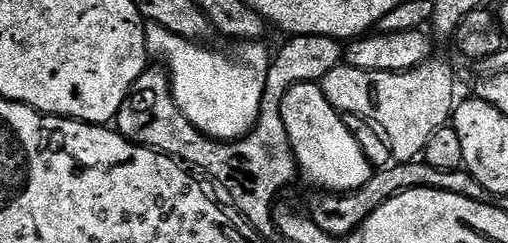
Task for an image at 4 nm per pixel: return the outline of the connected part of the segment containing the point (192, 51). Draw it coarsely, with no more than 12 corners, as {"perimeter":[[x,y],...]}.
{"perimeter":[[166,31],[177,107],[216,141],[257,123],[273,55],[241,61]]}

